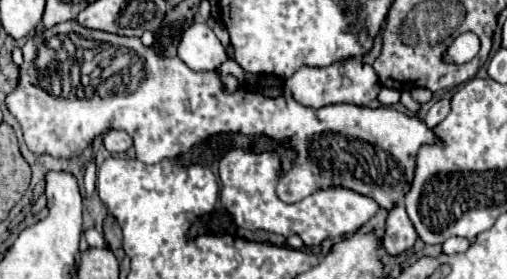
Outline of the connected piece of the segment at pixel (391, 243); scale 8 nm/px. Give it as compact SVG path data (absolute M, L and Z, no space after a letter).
M397 203L391 207L387 219L385 219L385 235L383 235L383 247L397 255L409 247L413 247L417 239L417 231L405 211L403 203Z

